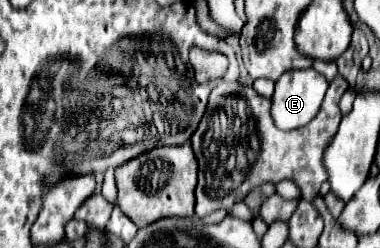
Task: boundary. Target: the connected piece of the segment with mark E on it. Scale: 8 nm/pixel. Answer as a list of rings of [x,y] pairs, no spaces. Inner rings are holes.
[[[312,67],[286,71],[276,81],[276,89],[272,95],[272,119],[274,119],[276,127],[282,131],[290,131],[290,129],[296,129],[296,127],[310,123],[322,105],[326,89],[328,89],[328,81],[324,79],[324,75],[320,75]]]

